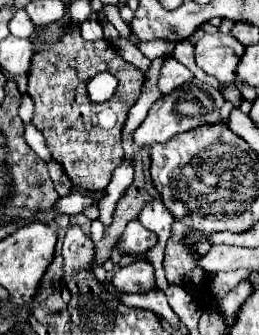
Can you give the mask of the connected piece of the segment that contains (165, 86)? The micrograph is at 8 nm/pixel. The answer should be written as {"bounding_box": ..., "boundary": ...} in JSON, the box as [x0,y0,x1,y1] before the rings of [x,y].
{"bounding_box":[157,58,193,94],"boundary":[[[167,58],[161,68],[157,86],[159,86],[161,94],[171,94],[177,86],[181,86],[183,82],[187,82],[191,78],[193,78],[193,72],[189,68],[179,64],[175,58]]]}

